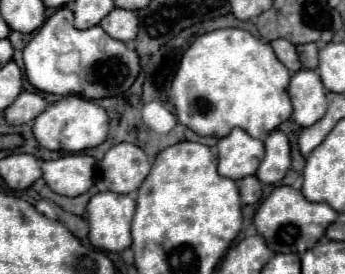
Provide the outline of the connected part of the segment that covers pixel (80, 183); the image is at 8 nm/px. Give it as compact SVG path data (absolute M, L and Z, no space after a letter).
M82 153L62 155L58 159L42 163L42 179L54 193L76 197L92 187L94 165L96 161Z

